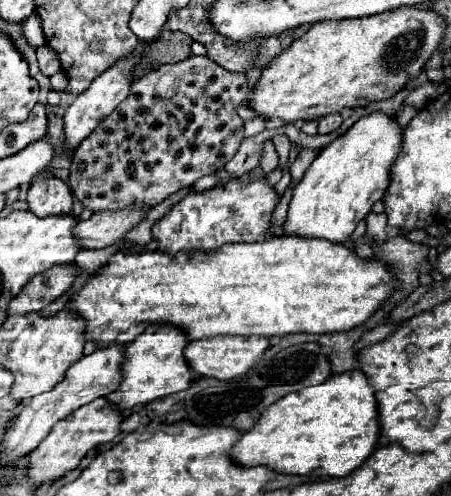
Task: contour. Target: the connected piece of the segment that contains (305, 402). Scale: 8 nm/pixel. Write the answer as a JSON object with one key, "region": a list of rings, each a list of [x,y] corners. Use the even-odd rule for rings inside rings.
{"region":[[[361,370],[333,374],[317,386],[291,392],[271,404],[251,430],[243,432],[229,458],[239,466],[265,466],[295,476],[341,478],[361,466],[379,442],[379,420],[373,388]]]}

